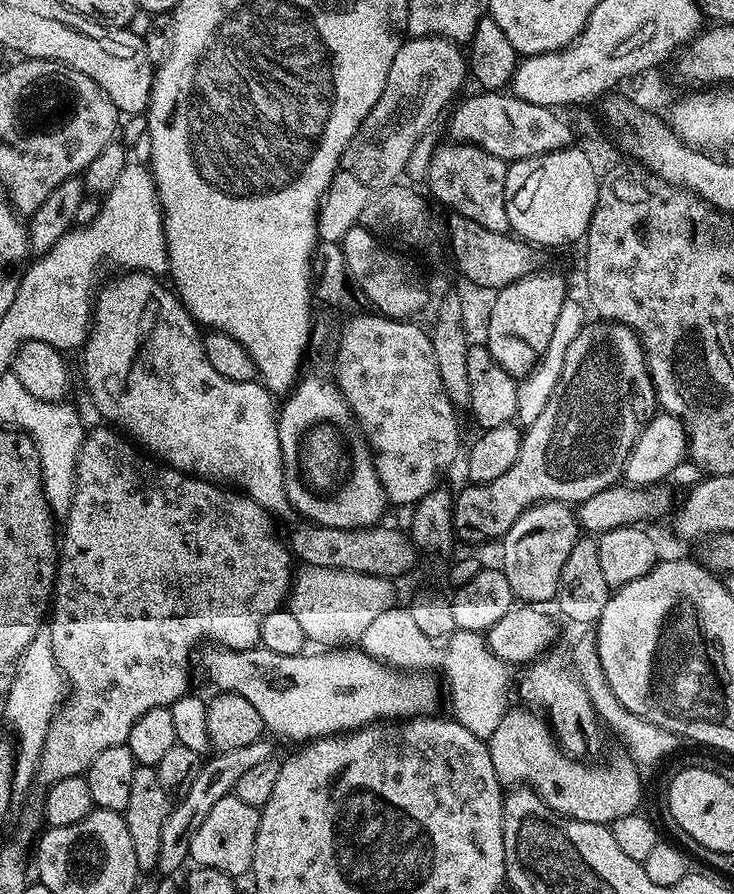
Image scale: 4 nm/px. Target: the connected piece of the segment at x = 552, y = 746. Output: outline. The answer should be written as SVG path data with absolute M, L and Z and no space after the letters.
M527 706L511 707L498 722L494 734L486 741L490 750L490 762L494 762L494 774L504 786L527 786L537 792L544 805L557 816L569 816L571 820L611 825L613 820L637 811L640 804L640 772L635 760L616 760L609 768L587 768L584 762L565 754L556 743L555 735L545 717Z

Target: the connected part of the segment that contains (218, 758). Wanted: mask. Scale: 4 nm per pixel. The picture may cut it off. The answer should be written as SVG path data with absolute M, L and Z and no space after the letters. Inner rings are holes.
M261 738L250 742L250 746L238 746L238 750L216 752L201 763L198 778L194 778L190 790L186 790L186 794L173 803L166 823L162 826L162 846L158 849L158 862L156 863L156 872L160 876L179 873L179 868L183 869L189 863L188 851L190 850L190 838L194 838L194 830L202 826L202 821L209 816L214 802L235 793L236 783L238 778L242 778L243 772L260 765L261 762L273 759L271 743L273 744L271 739Z

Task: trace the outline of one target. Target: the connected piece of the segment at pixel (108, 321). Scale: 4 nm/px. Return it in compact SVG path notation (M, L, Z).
M124 270L113 280L105 279L99 285L92 305L92 326L88 330L88 338L84 342L82 355L84 355L84 384L92 395L92 404L105 416L109 425L115 426L121 433L127 434L145 453L151 454L155 459L165 463L169 468L176 468L179 472L189 476L219 482L224 486L231 486L248 496L254 502L263 506L269 514L289 511L288 495L284 493L284 467L282 466L282 450L278 442L278 415L277 405L272 405L273 393L264 387L263 383L256 380L246 382L230 382L230 378L222 378L214 366L206 358L204 349L204 336L192 315L184 309L180 297L163 279L157 278L151 272L137 272Z

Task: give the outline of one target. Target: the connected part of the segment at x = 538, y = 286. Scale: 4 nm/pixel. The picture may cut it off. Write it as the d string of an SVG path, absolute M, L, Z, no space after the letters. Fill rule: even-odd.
M534 270L528 276L514 281L510 286L499 289L492 300L492 309L488 312L488 337L486 343L490 354L506 374L523 378L529 376L550 346L550 338L554 338L554 326L558 326L558 318L562 314L562 306L569 299L568 284L560 272L540 272Z

